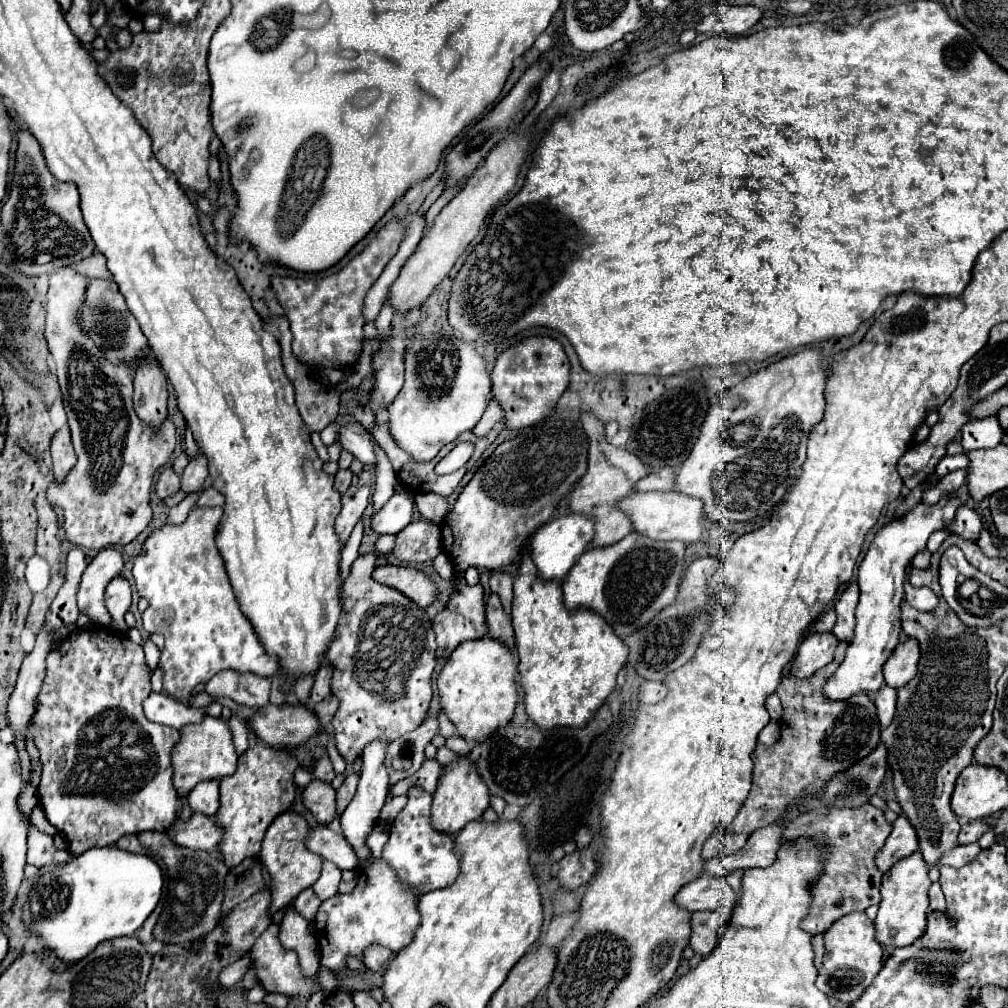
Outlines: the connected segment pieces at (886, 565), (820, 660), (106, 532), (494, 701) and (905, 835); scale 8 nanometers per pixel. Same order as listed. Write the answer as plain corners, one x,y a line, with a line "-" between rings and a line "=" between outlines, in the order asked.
943,495
939,503
925,505
917,503
909,509
903,517
891,519
885,527
875,533
875,539
859,565
859,589
861,597
857,603
857,625
855,635
849,643
843,663
835,671
835,675
825,683
823,693
831,701
847,699
859,691
869,695
877,693
879,687
885,683
883,679
883,665
891,657
893,649
899,645
901,635
901,601
905,597
905,581
909,575
909,567
913,557
927,547
927,539
935,531
943,531
955,519
957,509
961,507
959,495
=
811,633
797,649
793,659
793,673
797,677
809,677
817,669
833,661
833,653
839,639
833,633
=
61,267
49,275
47,291
47,329
45,339
55,365
55,373
61,385
67,421
71,429
73,447
77,453
77,465
65,477
65,481
47,487
47,499
53,507
63,511
63,529
71,543
83,549
101,551
107,545
125,545
133,541
151,521
151,487
159,467
163,467
175,449
175,425
165,419
157,427
143,423
133,411
133,377
135,369
127,363
111,363
103,357
103,351
93,345
91,337
83,333
79,325
79,313
83,309
83,297
89,285
89,277
83,277
73,267
=
487,635
479,641
465,641
451,653
437,679
437,687
441,695
441,707
455,723
457,735
479,743
485,741
495,729
511,721
519,697
515,675
517,661
513,649
=
899,815
893,823
893,831
885,841
883,849
877,853
877,867
885,873
893,863
903,857
909,857
919,849
919,837
915,837
915,827
907,821
907,817

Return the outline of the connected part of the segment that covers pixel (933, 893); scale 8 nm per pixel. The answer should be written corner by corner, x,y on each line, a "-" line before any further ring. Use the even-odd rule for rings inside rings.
933,883
931,885
929,899
931,899
931,905
929,905
931,911
943,911
945,909
945,897
943,897
943,891
941,891
941,885
939,883

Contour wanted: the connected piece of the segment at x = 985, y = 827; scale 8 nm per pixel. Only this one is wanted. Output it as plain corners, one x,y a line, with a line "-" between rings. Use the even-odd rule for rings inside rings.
969,821
969,823
965,823
963,827
961,827
961,831
959,831
959,843
961,845
965,845
965,843
973,843
973,841
977,841
985,831
989,831
991,829
991,825
989,823
985,823
985,821

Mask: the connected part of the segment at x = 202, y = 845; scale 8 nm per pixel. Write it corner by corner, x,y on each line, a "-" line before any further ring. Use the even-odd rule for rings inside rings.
193,813
187,825
175,821
167,833
177,845
189,849
201,849
201,851
215,851
225,835
213,817
203,813

